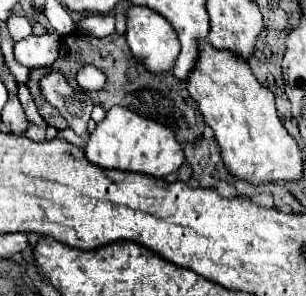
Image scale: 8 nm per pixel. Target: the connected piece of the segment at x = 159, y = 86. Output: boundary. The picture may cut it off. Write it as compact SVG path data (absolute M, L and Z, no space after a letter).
M82 31L64 35L60 39L60 55L50 71L62 73L68 79L68 83L76 89L76 67L84 67L88 63L102 69L108 77L104 89L90 93L94 105L100 105L106 111L114 105L120 105L142 117L164 123L166 127L170 127L176 133L178 143L192 143L192 141L202 139L202 131L204 131L206 123L202 119L202 113L200 113L196 101L190 97L190 93L186 89L188 83L180 81L172 73L160 73L160 75L148 73L144 69L144 65L138 63L136 57L132 55L132 51L128 49L124 35L114 33L104 39L96 39L94 35L88 35Z

